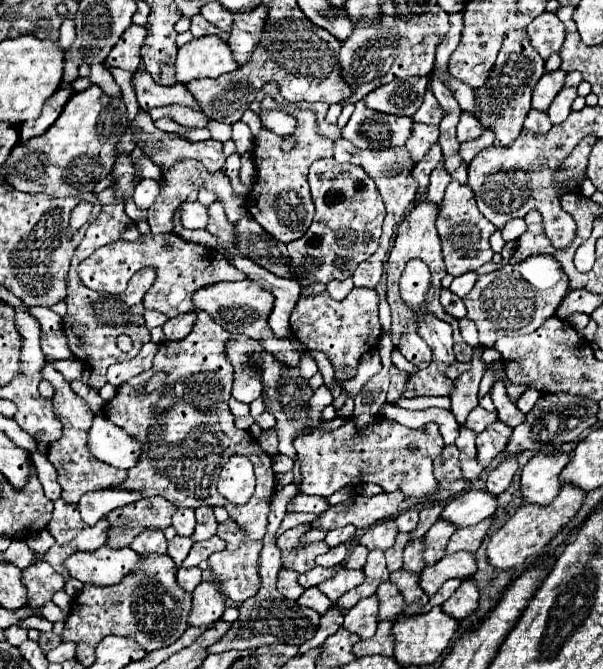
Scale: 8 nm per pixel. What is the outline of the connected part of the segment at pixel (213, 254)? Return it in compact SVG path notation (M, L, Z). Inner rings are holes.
M168 232L168 234L148 234L140 236L136 242L118 240L114 244L98 248L92 256L88 256L80 266L78 274L80 280L96 292L108 292L108 294L120 294L126 290L128 280L140 270L140 268L154 268L156 280L152 288L144 296L144 308L158 310L166 314L168 318L174 318L178 314L186 312L198 312L198 308L192 302L192 296L196 290L204 286L212 286L218 282L232 282L232 280L246 280L246 274L234 268L216 248L200 246L194 242L186 242L180 236Z

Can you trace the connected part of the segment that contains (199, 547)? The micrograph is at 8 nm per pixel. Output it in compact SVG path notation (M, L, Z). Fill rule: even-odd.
M212 536L210 540L204 540L204 542L194 542L194 546L192 546L188 558L182 562L182 566L198 566L202 560L208 560L210 554L220 552L224 548L226 548L226 544L218 536Z

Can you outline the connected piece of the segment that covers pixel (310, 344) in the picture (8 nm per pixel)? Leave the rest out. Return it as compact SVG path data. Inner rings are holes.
M354 288L350 296L346 296L342 302L332 300L328 292L320 292L318 296L302 296L296 304L296 308L290 314L290 328L292 334L308 348L308 350L320 350L330 360L332 366L338 370L338 380L350 380L356 376L356 366L362 358L362 354L372 352L374 346L378 346L380 340L380 322L378 322L378 294L370 288Z

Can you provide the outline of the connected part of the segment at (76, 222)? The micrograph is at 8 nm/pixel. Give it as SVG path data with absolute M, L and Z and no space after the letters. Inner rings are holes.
M81 202L72 211L70 217L70 228L68 234L73 235L83 224L88 221L92 212L92 204L88 202Z

